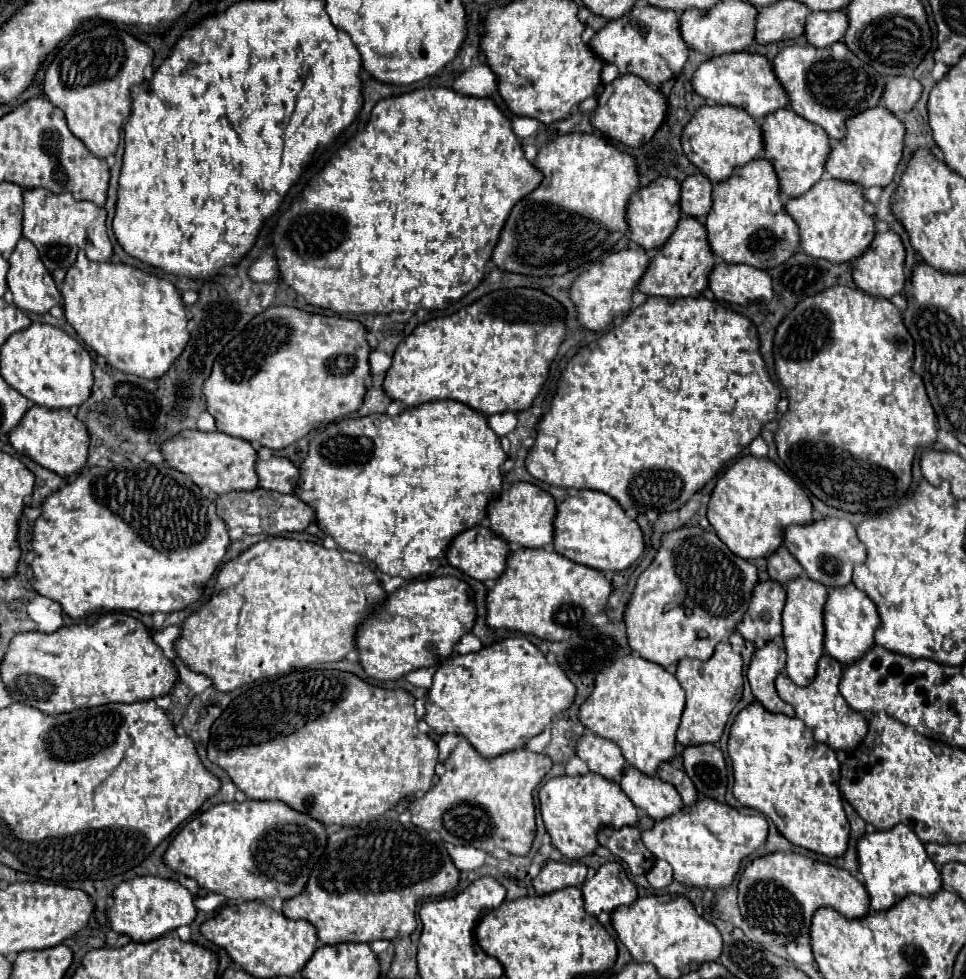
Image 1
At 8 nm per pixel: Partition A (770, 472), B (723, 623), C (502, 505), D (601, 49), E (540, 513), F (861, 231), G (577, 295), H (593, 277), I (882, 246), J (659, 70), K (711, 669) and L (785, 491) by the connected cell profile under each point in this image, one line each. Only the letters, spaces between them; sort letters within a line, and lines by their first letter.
A L
B
C E
D J
F
G H
I
K

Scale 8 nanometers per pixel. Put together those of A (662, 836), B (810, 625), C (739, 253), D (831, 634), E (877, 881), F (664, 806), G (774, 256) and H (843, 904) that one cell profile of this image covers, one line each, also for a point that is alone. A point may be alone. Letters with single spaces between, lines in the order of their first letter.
A
B
C G
D
E
F
H

